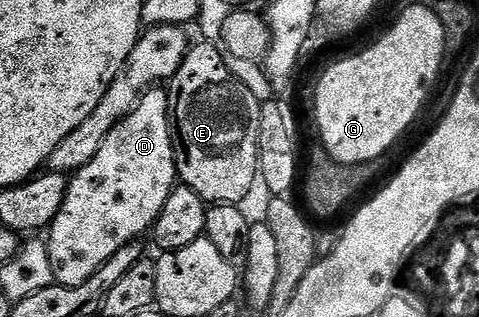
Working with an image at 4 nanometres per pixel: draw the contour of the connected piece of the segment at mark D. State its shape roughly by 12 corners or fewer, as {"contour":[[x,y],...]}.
{"contour":[[151,88],[69,179],[48,228],[59,286],[141,239],[174,191]]}

